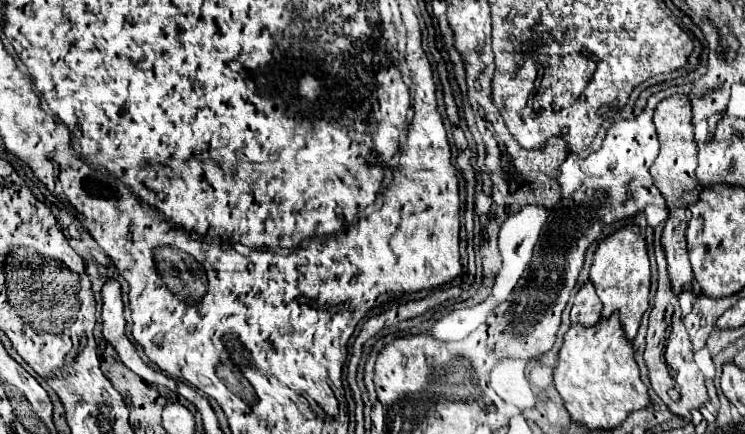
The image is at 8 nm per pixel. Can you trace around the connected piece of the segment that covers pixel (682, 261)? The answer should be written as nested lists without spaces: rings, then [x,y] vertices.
[[[673,94],[665,98],[663,102],[657,104],[655,108],[655,126],[657,126],[657,136],[661,142],[661,152],[651,166],[651,176],[655,180],[655,186],[667,200],[669,208],[669,218],[663,230],[663,248],[667,254],[667,264],[669,264],[669,276],[673,290],[679,294],[685,286],[691,286],[693,280],[693,270],[689,264],[687,256],[687,242],[685,242],[685,230],[687,230],[687,206],[695,202],[703,186],[695,178],[695,168],[697,168],[697,142],[693,134],[693,124],[691,124],[693,112],[691,112],[691,102],[687,94]]]

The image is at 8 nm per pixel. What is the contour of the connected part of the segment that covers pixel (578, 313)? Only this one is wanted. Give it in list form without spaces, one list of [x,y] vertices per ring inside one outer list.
[[[585,282],[575,296],[575,304],[571,308],[571,322],[583,326],[595,326],[601,318],[601,300],[595,294],[591,282]]]

